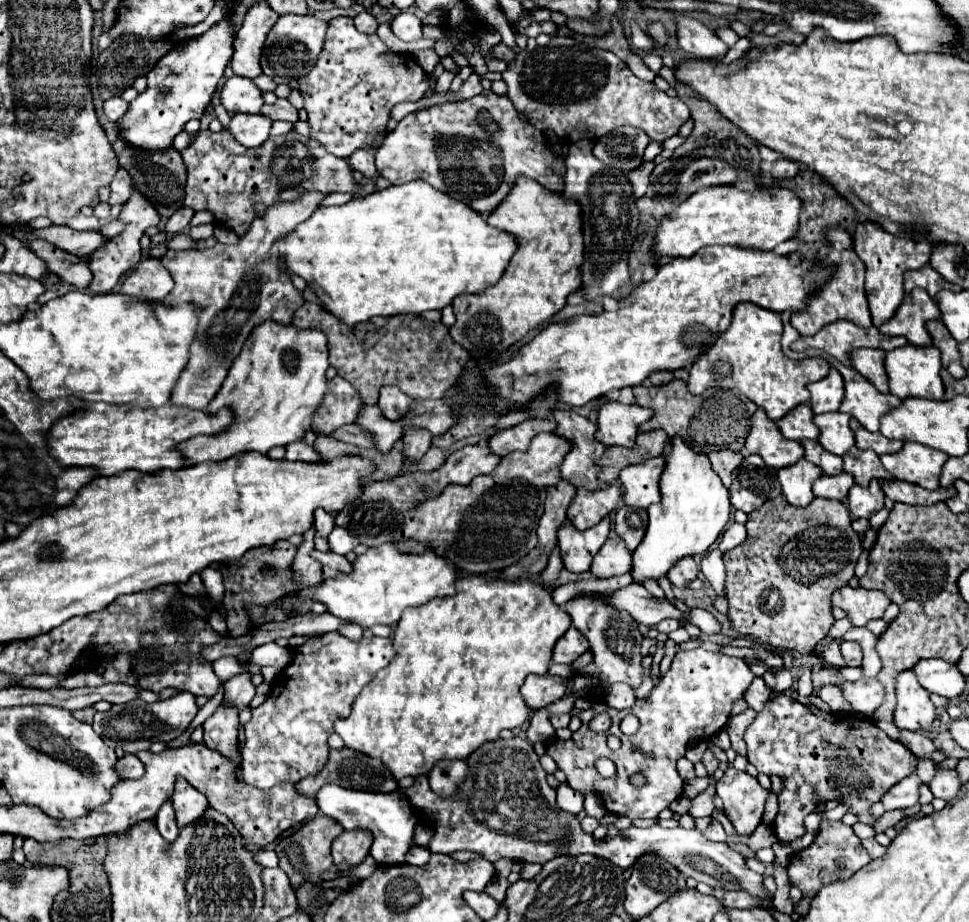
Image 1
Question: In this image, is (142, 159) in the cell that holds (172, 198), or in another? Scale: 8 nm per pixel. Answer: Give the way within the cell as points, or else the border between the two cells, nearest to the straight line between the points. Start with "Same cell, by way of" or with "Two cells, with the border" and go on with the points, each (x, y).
Same cell, by way of (159, 178)

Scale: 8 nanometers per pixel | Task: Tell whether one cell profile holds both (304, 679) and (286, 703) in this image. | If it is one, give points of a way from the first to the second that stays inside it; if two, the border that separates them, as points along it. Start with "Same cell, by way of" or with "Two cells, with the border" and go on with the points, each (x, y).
Same cell, by way of (294, 691)

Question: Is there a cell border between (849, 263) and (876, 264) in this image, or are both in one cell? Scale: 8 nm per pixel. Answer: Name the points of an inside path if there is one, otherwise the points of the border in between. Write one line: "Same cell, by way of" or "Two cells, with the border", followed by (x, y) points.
Two cells, with the border (852, 235), (852, 249), (863, 261), (866, 268), (864, 289), (869, 312), (871, 313), (872, 325)

